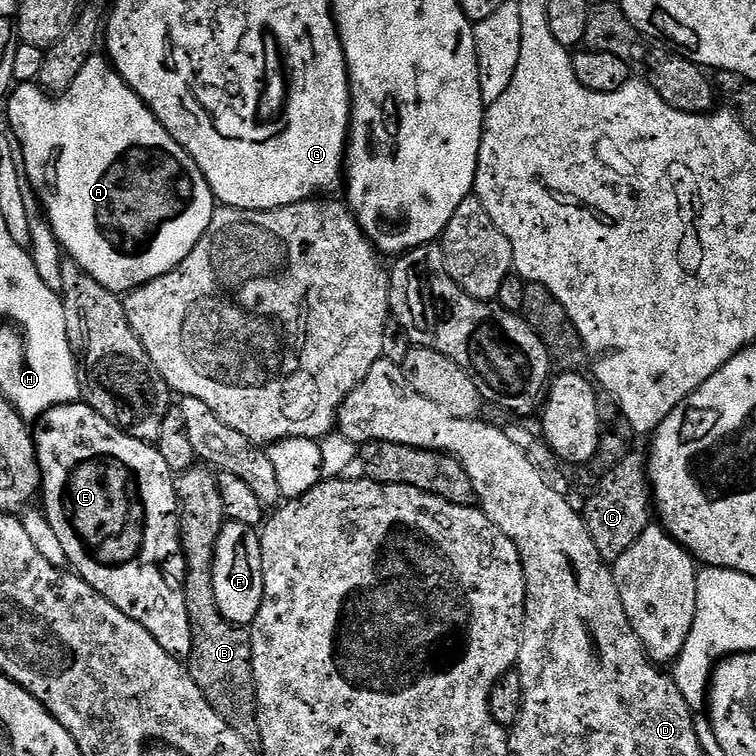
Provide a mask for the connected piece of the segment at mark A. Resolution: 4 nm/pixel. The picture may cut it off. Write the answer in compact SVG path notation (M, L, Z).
M17 45L13 74L17 84L6 101L11 135L24 151L23 171L52 223L61 249L106 290L127 294L154 278L162 278L188 257L206 234L218 201L194 158L166 134L162 122L119 76L111 59L100 54L90 57L82 66L82 74L74 78L74 86L53 98L34 82L40 77L44 53L40 47Z

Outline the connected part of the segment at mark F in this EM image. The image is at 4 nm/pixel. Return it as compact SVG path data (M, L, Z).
M225 523L216 543L216 557L214 558L214 598L218 602L218 610L222 610L222 618L226 618L231 624L250 626L256 620L258 610L262 606L263 597L260 532L256 528L251 528L245 524Z

